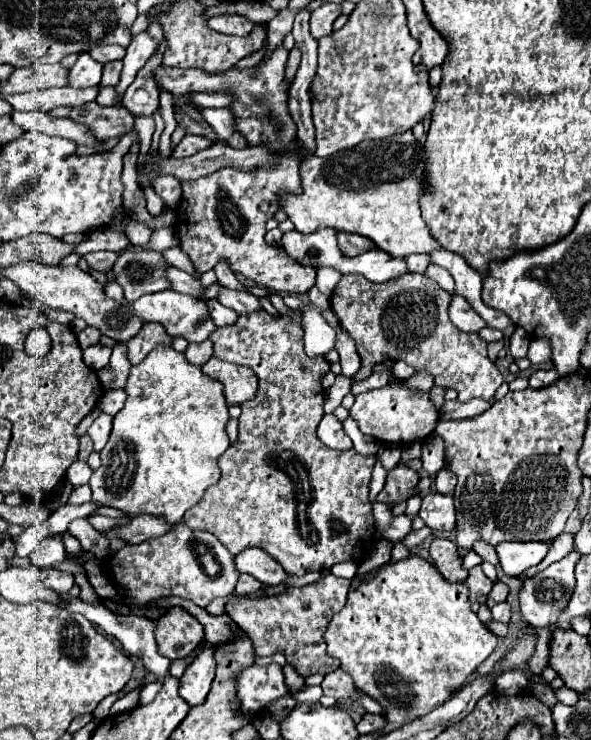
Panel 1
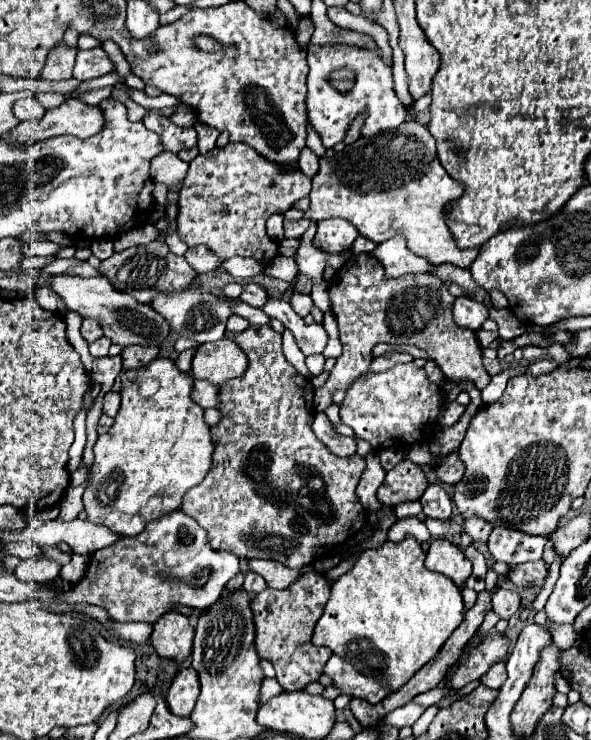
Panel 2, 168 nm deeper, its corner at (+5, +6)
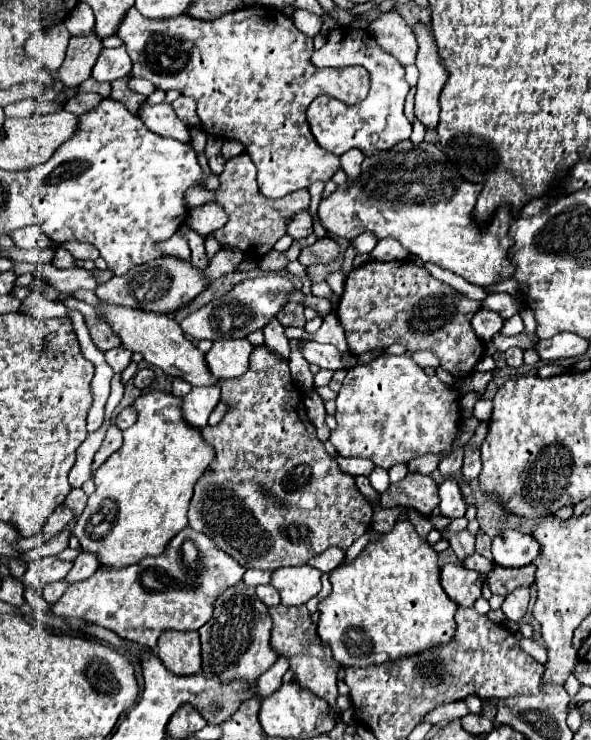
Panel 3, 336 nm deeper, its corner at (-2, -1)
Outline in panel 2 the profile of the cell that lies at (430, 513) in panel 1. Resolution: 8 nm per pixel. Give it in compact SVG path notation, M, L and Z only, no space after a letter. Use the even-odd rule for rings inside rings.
M431 484L419 502L423 506L425 516L429 516L429 518L445 520L451 516L451 510L453 510L451 500L449 500L447 492L443 490L443 486L439 486L439 484Z

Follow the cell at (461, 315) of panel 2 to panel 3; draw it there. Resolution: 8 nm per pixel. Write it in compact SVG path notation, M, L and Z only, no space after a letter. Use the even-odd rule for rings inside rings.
M482 309L480 313L476 313L472 317L472 329L476 333L478 339L482 339L484 343L488 343L496 333L500 333L504 319L490 309Z

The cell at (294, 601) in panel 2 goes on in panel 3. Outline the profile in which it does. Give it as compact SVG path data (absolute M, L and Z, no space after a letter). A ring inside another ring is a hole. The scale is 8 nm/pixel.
M276 605L270 609L270 617L274 621L272 639L270 639L272 649L278 655L284 655L290 659L290 669L296 673L296 683L300 683L304 689L310 689L314 695L326 699L328 705L332 707L332 717L340 721L340 711L336 709L336 697L338 697L336 673L338 673L340 663L334 661L330 647L324 645L322 639L318 637L316 625L312 623L306 605L296 605L296 607Z

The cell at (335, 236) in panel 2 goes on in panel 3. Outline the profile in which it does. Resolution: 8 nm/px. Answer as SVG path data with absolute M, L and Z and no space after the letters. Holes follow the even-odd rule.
M322 237L322 239L318 239L314 245L304 247L304 249L300 251L298 261L300 261L304 267L310 267L310 265L316 265L316 263L330 263L332 259L338 257L338 253L340 253L340 247L338 247L336 239Z

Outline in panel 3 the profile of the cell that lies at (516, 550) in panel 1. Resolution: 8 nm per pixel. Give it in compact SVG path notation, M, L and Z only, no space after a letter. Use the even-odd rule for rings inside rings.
M504 529L492 541L494 563L500 567L524 567L530 565L532 559L540 553L538 543L520 531Z

